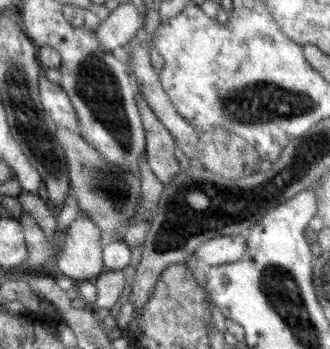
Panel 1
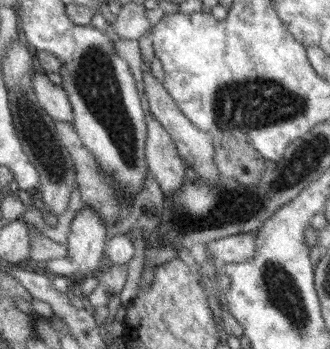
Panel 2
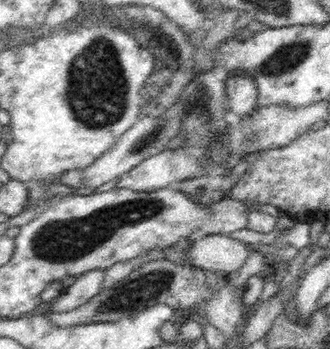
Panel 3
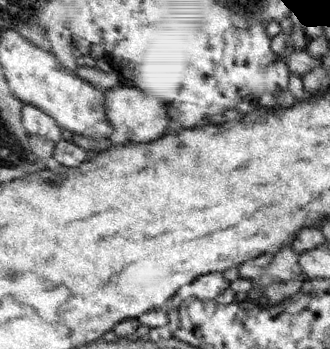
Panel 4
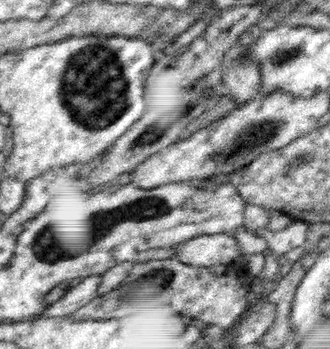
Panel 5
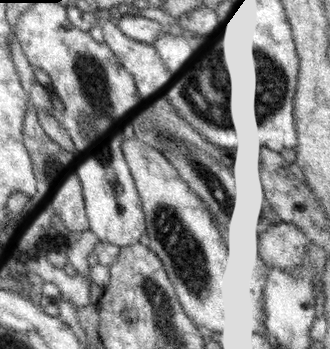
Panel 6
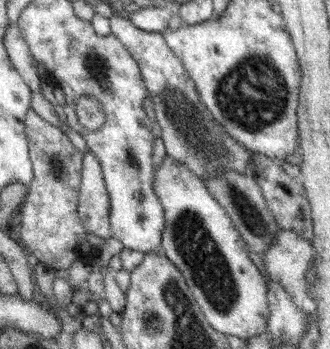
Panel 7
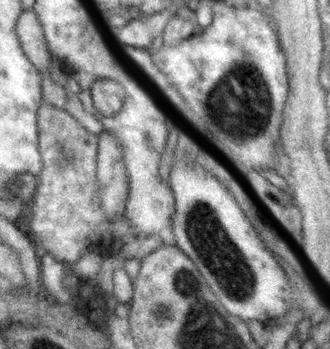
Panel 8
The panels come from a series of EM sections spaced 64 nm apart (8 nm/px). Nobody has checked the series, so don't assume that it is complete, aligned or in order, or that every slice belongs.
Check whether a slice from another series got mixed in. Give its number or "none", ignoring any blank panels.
4

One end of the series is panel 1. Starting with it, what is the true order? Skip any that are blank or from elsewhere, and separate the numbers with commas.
1, 2, 3, 5, 6, 7, 8

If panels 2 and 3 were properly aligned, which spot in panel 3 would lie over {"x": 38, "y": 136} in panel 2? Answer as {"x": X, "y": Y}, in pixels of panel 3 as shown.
{"x": 123, "y": 300}

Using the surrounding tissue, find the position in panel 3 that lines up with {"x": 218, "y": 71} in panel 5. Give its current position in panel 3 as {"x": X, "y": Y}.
{"x": 219, "y": 72}

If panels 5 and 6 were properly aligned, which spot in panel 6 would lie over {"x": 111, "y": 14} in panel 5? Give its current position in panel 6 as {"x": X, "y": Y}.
{"x": 320, "y": 108}

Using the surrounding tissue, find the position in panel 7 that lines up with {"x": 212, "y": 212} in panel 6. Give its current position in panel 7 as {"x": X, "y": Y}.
{"x": 230, "y": 218}

